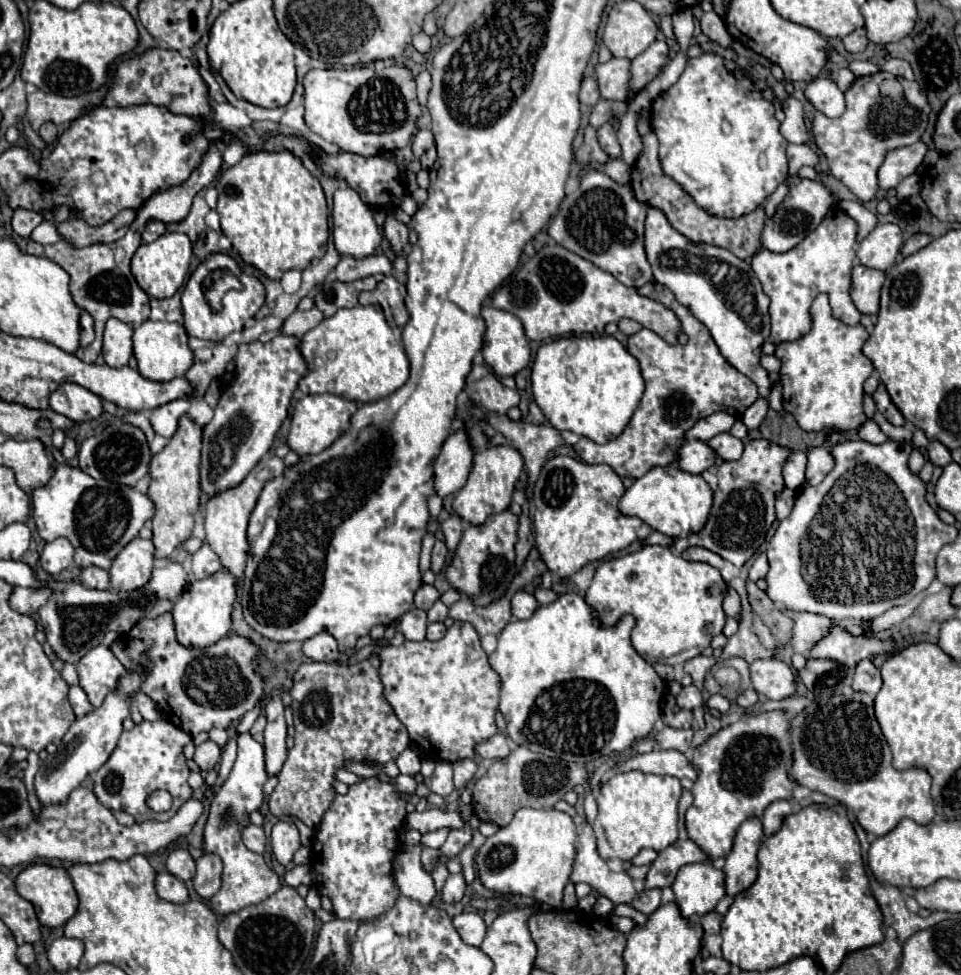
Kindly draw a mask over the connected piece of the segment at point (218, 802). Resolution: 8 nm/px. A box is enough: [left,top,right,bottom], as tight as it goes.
[203,733,281,915]

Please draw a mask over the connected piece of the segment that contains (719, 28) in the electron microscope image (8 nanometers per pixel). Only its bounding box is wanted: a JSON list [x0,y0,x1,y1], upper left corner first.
[697,11,731,47]

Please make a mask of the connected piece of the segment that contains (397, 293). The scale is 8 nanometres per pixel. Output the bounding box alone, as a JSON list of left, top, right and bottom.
[358,276,409,327]

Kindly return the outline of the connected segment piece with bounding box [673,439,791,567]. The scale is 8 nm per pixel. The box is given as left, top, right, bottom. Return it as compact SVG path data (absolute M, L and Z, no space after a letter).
M751 439L745 443L745 449L743 449L743 455L741 459L737 461L723 461L717 469L717 477L719 477L719 487L715 491L715 497L713 497L713 507L711 507L711 515L709 515L709 521L707 525L699 531L699 533L693 533L691 537L687 539L675 539L673 541L673 551L675 553L681 553L685 551L687 547L691 545L697 545L697 547L705 547L717 555L721 555L723 559L731 561L735 567L743 567L743 563L759 549L759 545L765 541L765 535L767 535L767 529L773 525L775 521L775 495L779 489L783 489L783 477L781 477L781 469L787 461L787 457L791 455L791 451L787 447L781 447L777 443L771 443L767 439Z

